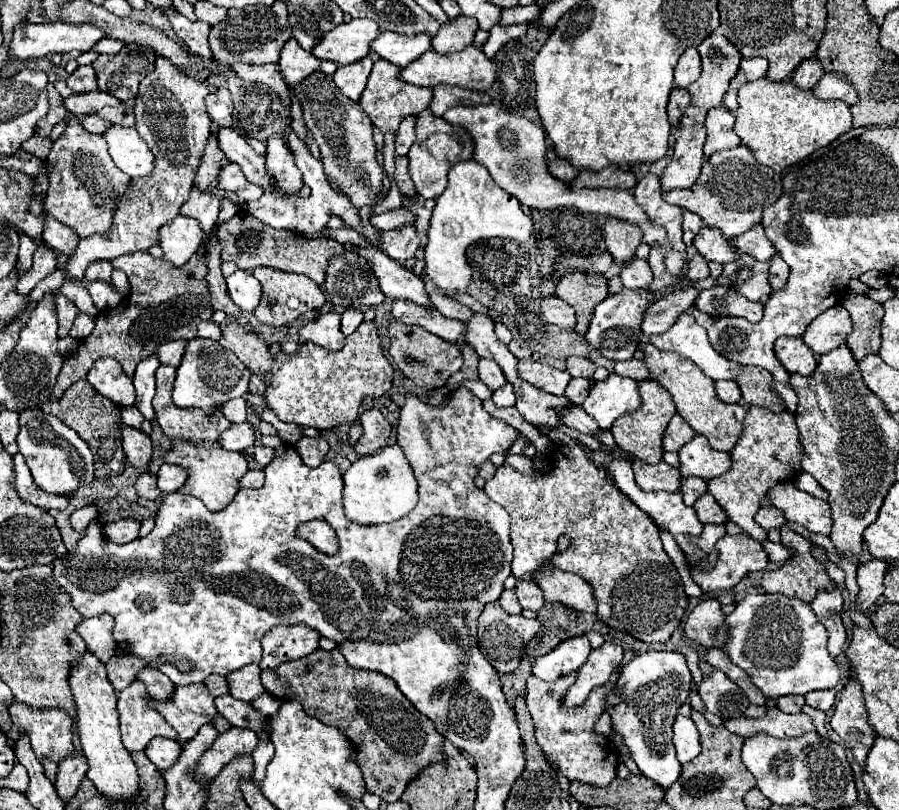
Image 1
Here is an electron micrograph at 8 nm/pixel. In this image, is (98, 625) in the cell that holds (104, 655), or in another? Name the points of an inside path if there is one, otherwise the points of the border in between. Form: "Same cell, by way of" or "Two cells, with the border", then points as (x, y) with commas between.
Same cell, by way of (104, 640)

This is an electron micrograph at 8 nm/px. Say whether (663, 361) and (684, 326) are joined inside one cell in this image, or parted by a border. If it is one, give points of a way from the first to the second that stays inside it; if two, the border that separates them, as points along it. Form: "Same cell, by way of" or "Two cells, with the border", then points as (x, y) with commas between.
Two cells, with the border (647, 339), (659, 350), (676, 352), (692, 360), (705, 376), (714, 381)

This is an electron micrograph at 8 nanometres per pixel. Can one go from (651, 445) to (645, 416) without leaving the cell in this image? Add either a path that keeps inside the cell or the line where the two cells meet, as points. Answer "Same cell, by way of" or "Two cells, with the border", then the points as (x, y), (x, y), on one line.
Same cell, by way of (648, 431)

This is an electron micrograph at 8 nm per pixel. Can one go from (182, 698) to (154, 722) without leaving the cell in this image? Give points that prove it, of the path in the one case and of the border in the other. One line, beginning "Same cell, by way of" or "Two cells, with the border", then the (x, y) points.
Two cells, with the border (150, 699), (150, 705), (153, 708), (156, 708), (163, 715), (163, 718), (165, 718), (165, 720), (177, 731), (178, 740)

